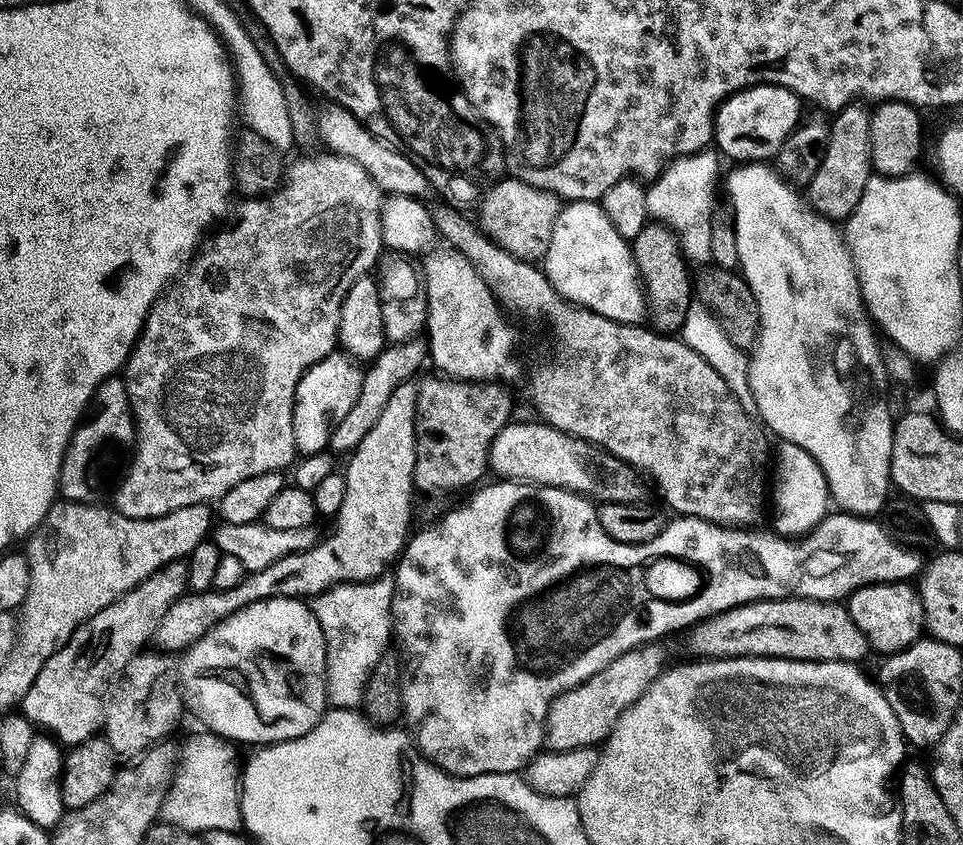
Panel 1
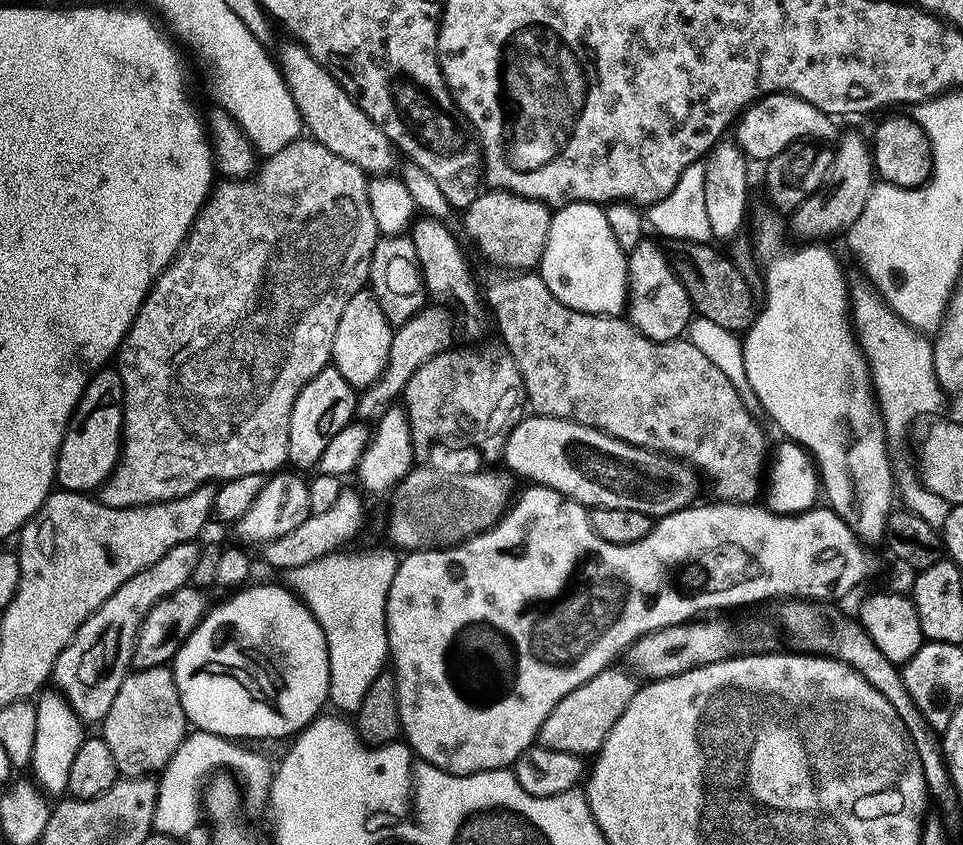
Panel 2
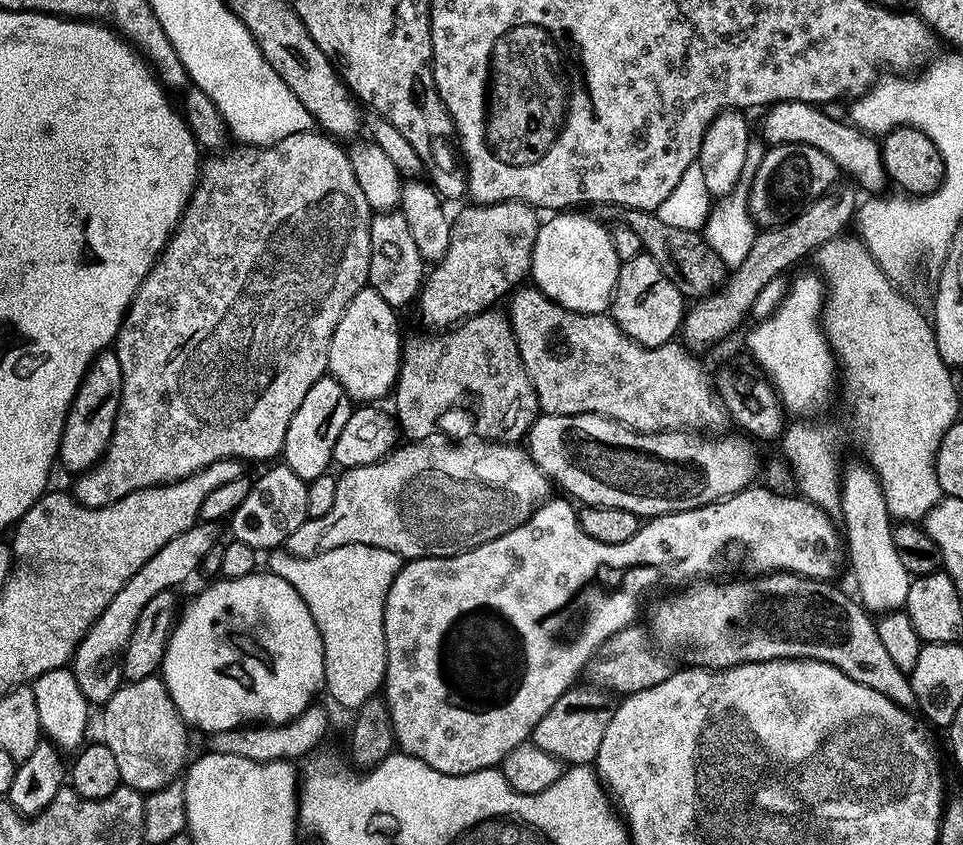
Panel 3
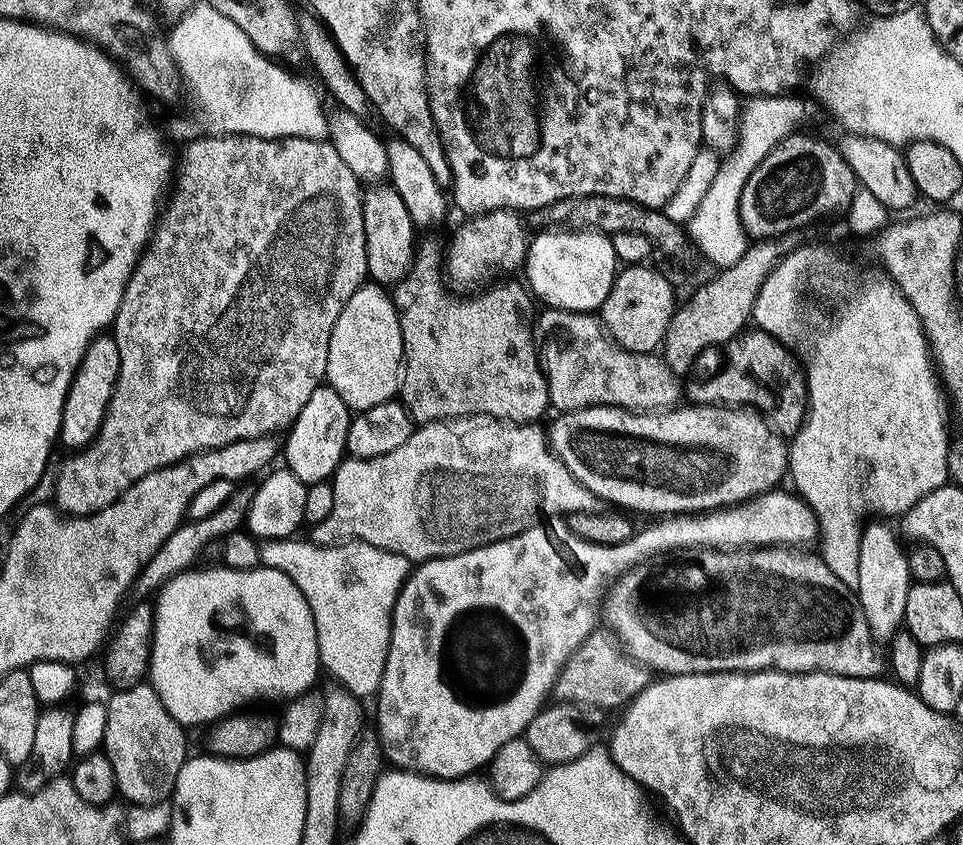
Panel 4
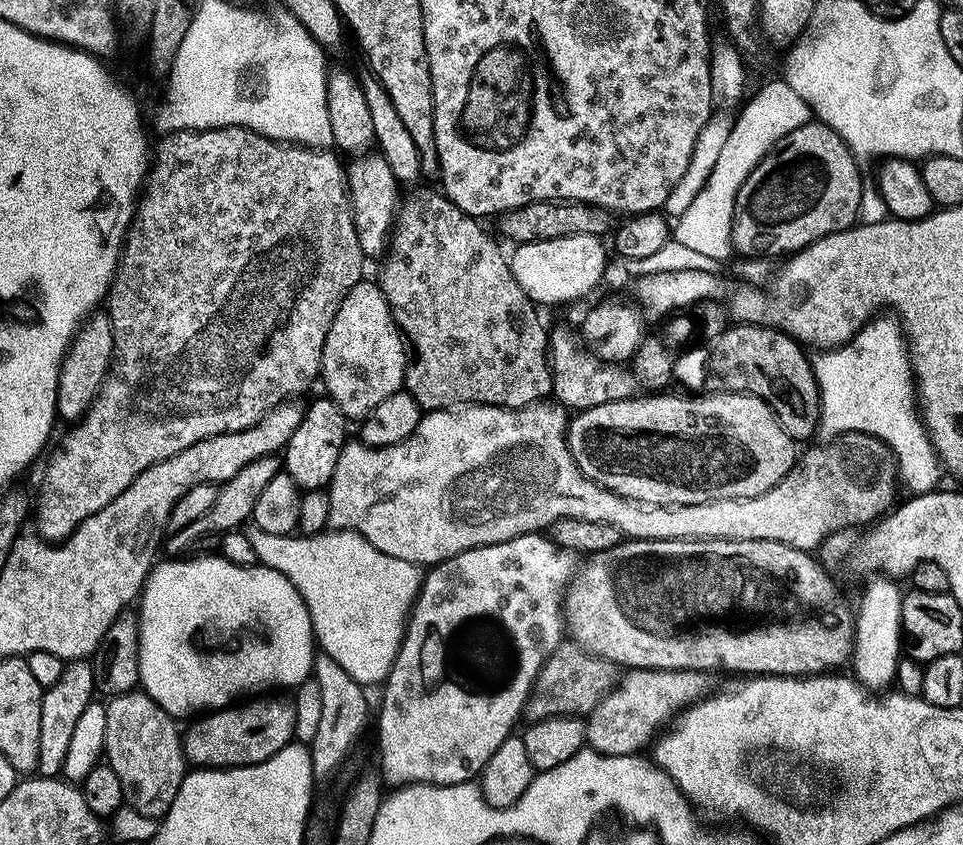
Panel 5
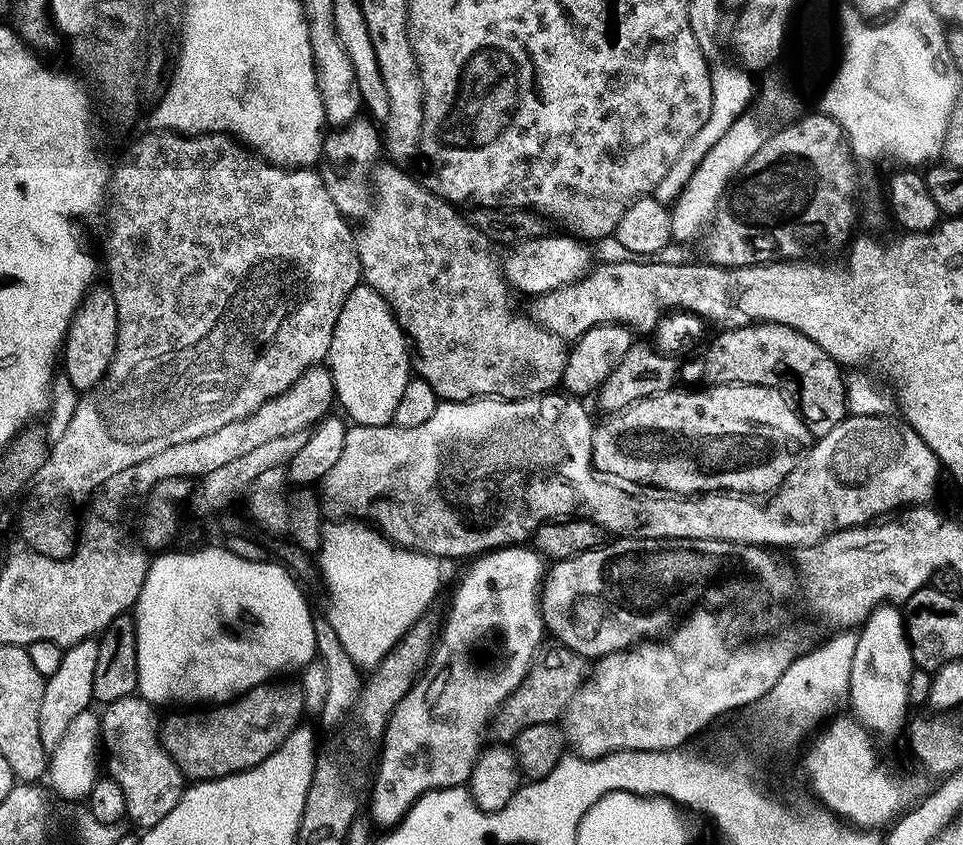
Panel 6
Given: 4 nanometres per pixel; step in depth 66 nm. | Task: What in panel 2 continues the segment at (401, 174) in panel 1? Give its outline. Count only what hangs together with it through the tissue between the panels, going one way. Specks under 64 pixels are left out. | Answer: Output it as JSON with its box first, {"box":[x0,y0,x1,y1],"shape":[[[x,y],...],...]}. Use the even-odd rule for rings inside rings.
{"box":[278,39,397,174],"shape":[[[285,39],[280,48],[278,67],[284,76],[286,86],[294,98],[294,106],[300,111],[300,119],[307,135],[316,140],[330,154],[354,162],[366,174],[388,174],[397,167],[397,149],[382,134],[382,130],[346,94],[344,87],[332,77],[331,71],[314,59],[302,45],[295,40]]]}

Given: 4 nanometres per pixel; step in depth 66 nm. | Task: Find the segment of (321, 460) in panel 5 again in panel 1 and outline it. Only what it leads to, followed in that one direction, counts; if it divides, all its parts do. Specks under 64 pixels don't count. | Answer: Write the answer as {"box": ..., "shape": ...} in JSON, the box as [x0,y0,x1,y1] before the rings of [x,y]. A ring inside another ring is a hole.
{"box":[294,350,363,457],"shape":[[[343,350],[330,353],[302,374],[294,402],[294,442],[301,457],[323,452],[331,445],[332,432],[354,406],[363,377],[361,365]]]}

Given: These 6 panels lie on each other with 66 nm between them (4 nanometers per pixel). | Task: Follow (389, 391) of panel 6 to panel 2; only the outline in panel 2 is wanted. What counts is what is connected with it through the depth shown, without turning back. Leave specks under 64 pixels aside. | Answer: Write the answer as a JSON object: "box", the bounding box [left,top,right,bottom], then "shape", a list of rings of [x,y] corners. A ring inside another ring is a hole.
{"box":[332,288,393,390],"shape":[[[363,288],[354,294],[342,310],[332,347],[332,364],[353,388],[363,390],[384,372],[390,354],[393,327],[378,305],[371,289]]]}

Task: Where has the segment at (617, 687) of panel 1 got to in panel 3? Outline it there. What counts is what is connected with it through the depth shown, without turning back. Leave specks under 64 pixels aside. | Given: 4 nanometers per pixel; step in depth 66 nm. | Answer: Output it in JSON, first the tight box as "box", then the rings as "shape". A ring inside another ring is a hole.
{"box":[530,686,614,766],"shape":[[[573,686],[563,692],[546,710],[546,714],[534,726],[530,737],[531,743],[538,746],[538,750],[546,750],[546,754],[554,754],[564,766],[588,766],[595,761],[598,746],[602,746],[602,738],[606,734],[606,726],[610,726],[610,718],[614,711],[613,701],[607,691],[595,686],[580,688]]]}

